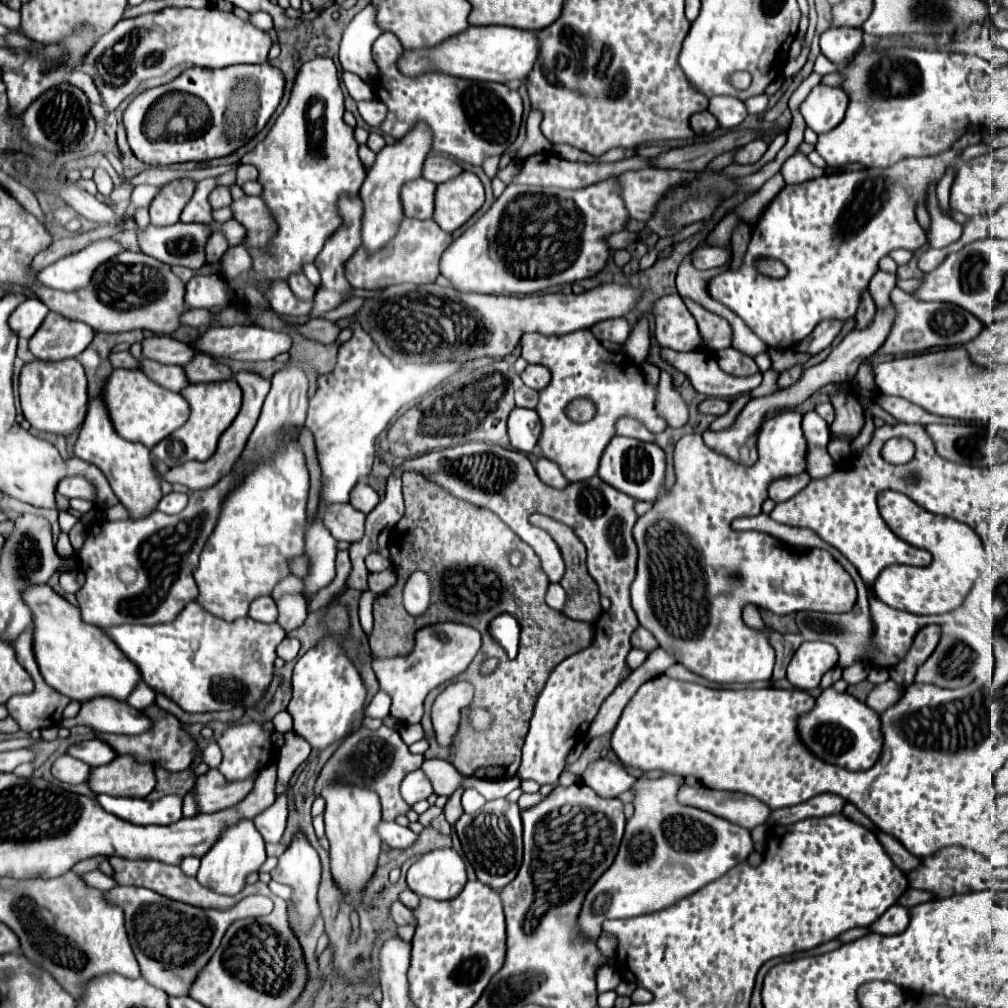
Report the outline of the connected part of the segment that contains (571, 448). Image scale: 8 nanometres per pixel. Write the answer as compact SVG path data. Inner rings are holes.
M575 330L563 336L525 334L521 338L521 356L529 364L547 366L553 374L549 386L539 392L537 414L543 422L537 448L541 456L559 464L567 482L583 482L597 474L599 458L615 436L615 422L621 416L641 420L651 432L663 432L667 422L655 412L657 388L645 384L643 372L623 352L611 352L589 330ZM575 398L591 398L597 414L591 422L577 424L565 416L565 406Z

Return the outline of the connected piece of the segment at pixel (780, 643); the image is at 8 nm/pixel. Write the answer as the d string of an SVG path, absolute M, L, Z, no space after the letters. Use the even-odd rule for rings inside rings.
M775 632L775 636L771 636L771 646L775 646L775 652L777 652L777 662L775 662L773 676L771 676L771 680L767 680L763 684L761 682L751 682L751 686L769 688L769 686L773 686L775 680L785 678L785 668L787 668L793 652L799 648L801 642L803 640L799 638L799 634L779 634L779 632ZM795 644L797 644L797 648L795 648Z

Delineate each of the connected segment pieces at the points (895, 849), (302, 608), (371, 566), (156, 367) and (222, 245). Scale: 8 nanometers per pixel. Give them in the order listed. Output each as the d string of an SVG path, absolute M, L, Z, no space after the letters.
M879 832L877 834L877 840L881 842L881 846L885 848L885 852L889 854L889 858L893 860L893 864L897 864L901 870L913 870L919 862L919 858L915 858L913 854L909 854L903 844L899 844L893 836L885 834L885 832Z
M283 596L277 602L277 608L279 608L277 624L285 632L291 632L291 630L299 628L307 618L307 602L305 602L303 596Z
M371 552L371 554L365 558L365 566L367 566L369 572L381 572L381 570L391 568L391 562L389 562L385 556L381 556L379 552Z
M141 358L139 360L139 370L145 376L149 376L149 380L157 382L159 386L165 386L167 390L179 392L181 388L185 388L189 384L185 380L185 374L183 374L183 368L181 366L165 366L165 364L159 364L155 360Z
M219 231L213 233L206 246L206 262L217 263L229 246L226 238Z

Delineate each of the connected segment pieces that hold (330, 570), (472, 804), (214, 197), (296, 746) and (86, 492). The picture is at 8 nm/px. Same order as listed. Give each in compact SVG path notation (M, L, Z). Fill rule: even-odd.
M315 518L307 528L305 546L307 546L305 554L311 558L311 570L303 578L305 594L315 594L317 590L325 588L335 576L337 540L321 524L321 518Z
M467 788L465 792L463 792L463 810L465 812L477 812L477 810L481 810L483 808L483 804L485 804L485 798L475 790L475 788Z
M219 186L211 192L209 196L209 202L211 206L217 210L217 208L223 208L223 206L231 206L231 188L229 186Z
M285 732L285 744L279 750L279 758L277 758L277 778L283 784L289 784L291 774L295 772L295 768L307 760L311 752L309 742L305 742L305 738L297 736L295 732Z
M73 476L73 478L65 478L59 482L57 486L57 494L65 496L65 498L85 498L85 500L95 500L95 494L93 494L93 486L81 478L81 476Z

